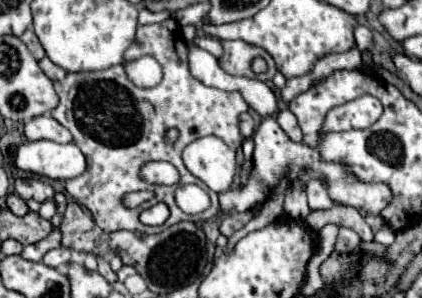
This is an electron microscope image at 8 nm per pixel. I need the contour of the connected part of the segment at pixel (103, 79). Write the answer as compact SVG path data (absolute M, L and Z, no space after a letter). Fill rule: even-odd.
M167 19L163 23L155 23L155 25L143 25L137 29L137 37L133 41L133 45L125 51L125 59L127 61L133 61L133 59L139 59L143 55L153 55L159 65L163 67L163 79L159 85L155 85L153 89L137 89L129 77L125 75L125 69L123 65L113 65L109 69L103 69L103 71L81 71L81 73L67 73L67 77L63 81L57 81L55 83L55 91L59 95L59 105L57 109L51 111L51 117L57 119L63 127L67 127L73 135L73 143L83 151L85 159L87 159L87 169L83 175L75 177L75 179L67 179L65 181L65 191L75 199L79 201L83 207L87 207L93 217L95 217L95 223L111 233L111 231L119 231L119 229L133 229L133 231L141 231L141 233L161 233L165 231L169 225L175 225L175 223L181 223L181 221L207 221L211 217L215 217L221 209L219 209L219 201L217 201L217 193L213 193L201 179L197 179L193 173L187 171L183 159L181 159L181 151L187 143L195 141L195 139L201 139L205 135L215 135L219 139L223 139L233 151L241 145L243 137L239 133L239 115L249 111L249 105L245 103L243 95L239 91L219 91L215 87L207 87L203 85L199 79L195 79L191 73L189 73L189 67L187 67L187 45L179 33L179 25L177 21L173 19ZM169 127L177 127L179 129L179 139L175 145L167 145L165 143L165 131ZM149 159L161 159L161 161L169 161L173 163L179 173L181 173L181 183L195 183L195 185L201 185L201 189L207 191L207 195L211 197L211 207L203 213L197 213L197 215L187 215L183 213L177 203L175 203L175 187L163 187L163 185L147 185L145 181L141 181L139 177L139 167L149 161ZM129 191L153 191L155 197L145 201L145 205L139 205L137 209L125 209L123 203L121 203L121 197ZM155 203L167 203L169 205L169 219L161 225L161 227L149 227L149 225L143 225L139 221L139 215L141 211L153 207Z

